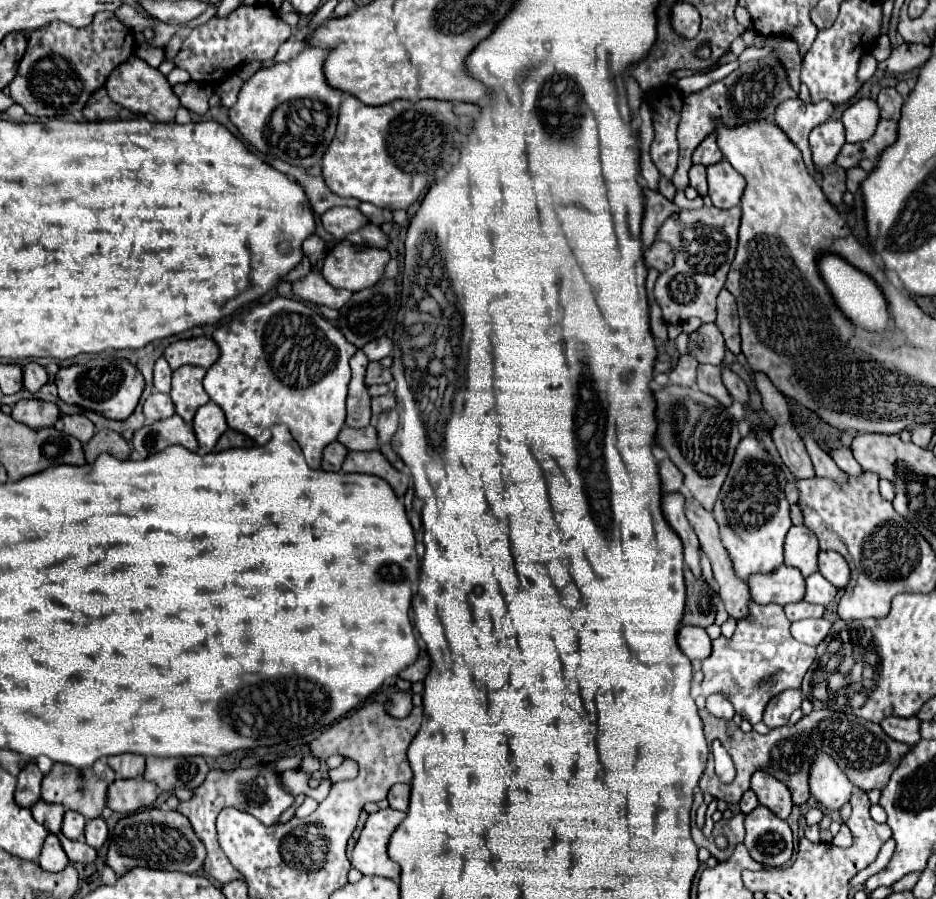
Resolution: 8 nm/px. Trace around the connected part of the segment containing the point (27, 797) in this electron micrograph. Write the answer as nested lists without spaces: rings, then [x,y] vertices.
[[[27,763],[17,775],[17,789],[15,801],[21,807],[31,807],[35,801],[41,799],[41,779],[43,773],[35,767],[35,763]]]

